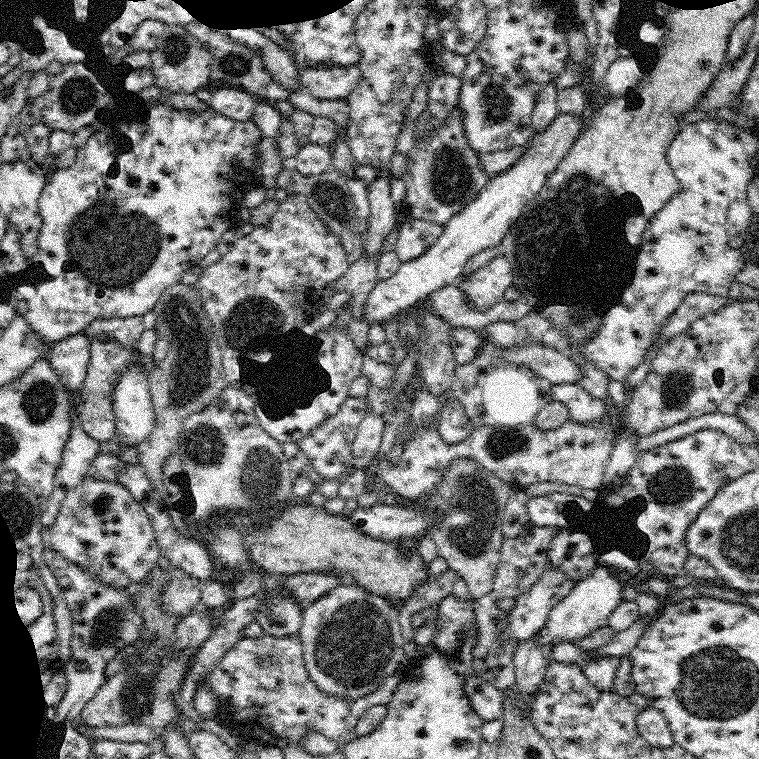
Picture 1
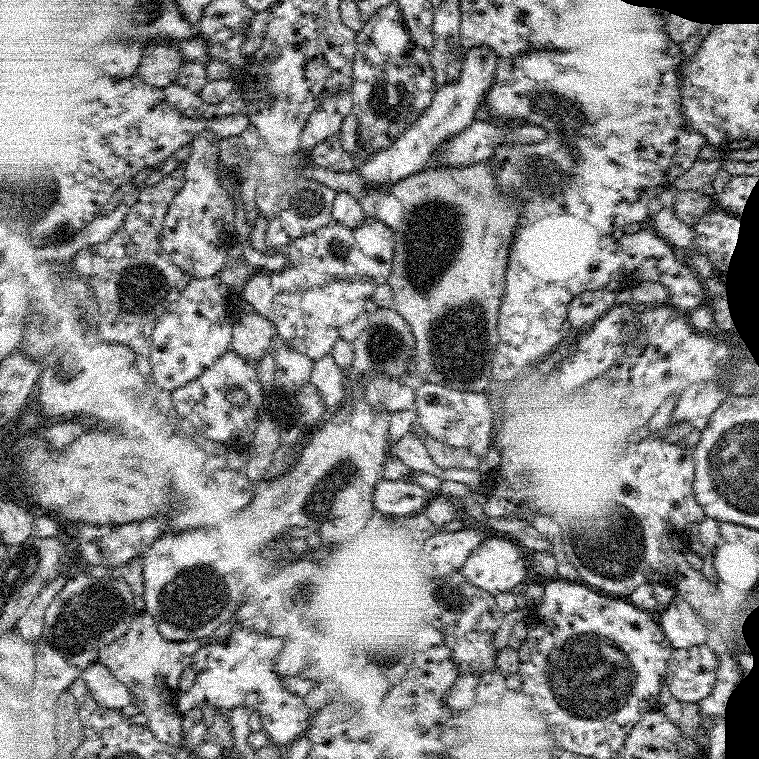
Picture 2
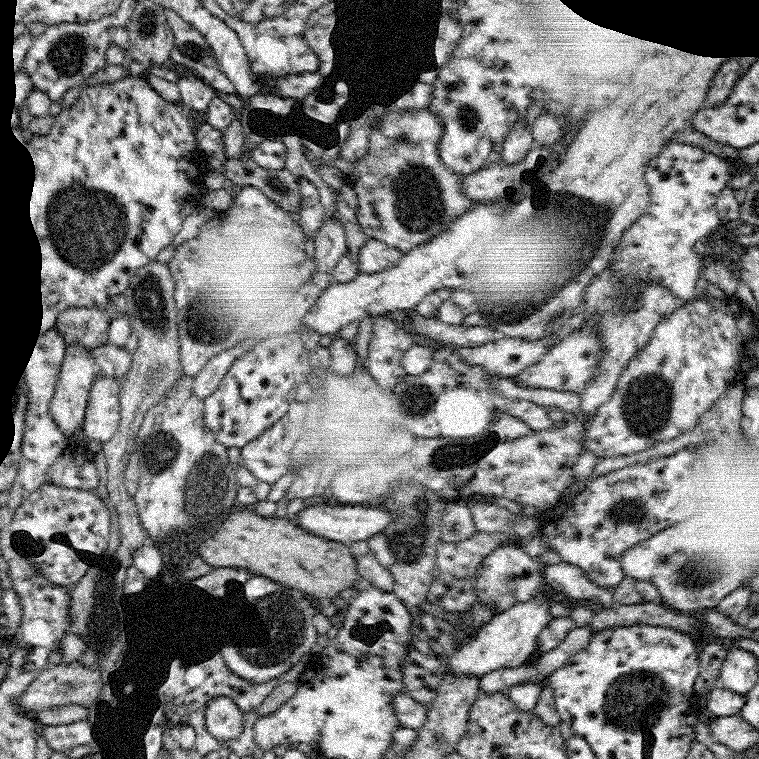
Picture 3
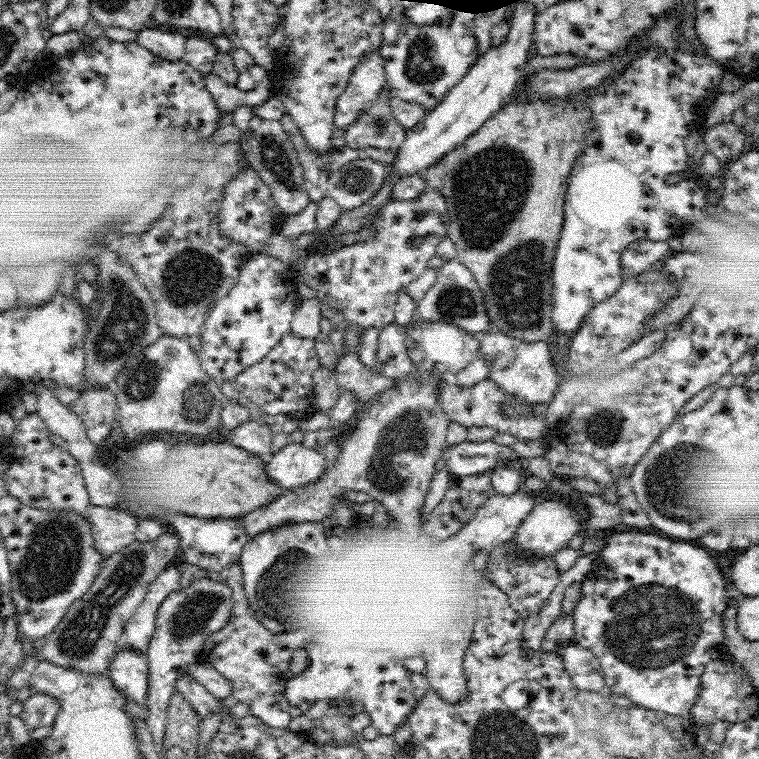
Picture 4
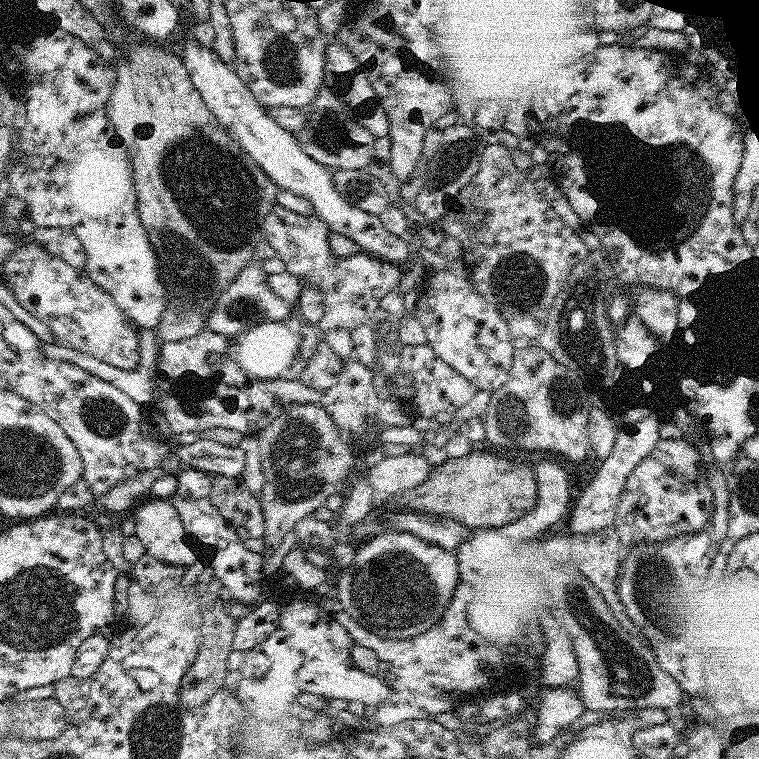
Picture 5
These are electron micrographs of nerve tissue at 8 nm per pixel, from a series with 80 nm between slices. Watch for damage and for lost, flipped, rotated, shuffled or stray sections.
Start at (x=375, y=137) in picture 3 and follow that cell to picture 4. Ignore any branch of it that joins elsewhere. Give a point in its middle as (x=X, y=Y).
(x=376, y=129)

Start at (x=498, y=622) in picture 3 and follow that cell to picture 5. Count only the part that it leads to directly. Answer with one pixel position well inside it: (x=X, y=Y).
(x=158, y=524)

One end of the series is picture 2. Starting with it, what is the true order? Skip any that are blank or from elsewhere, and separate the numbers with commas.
2, 4, 5, 1, 3

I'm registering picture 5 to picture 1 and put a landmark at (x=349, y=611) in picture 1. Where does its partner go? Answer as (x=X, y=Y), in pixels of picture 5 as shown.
(x=406, y=559)

